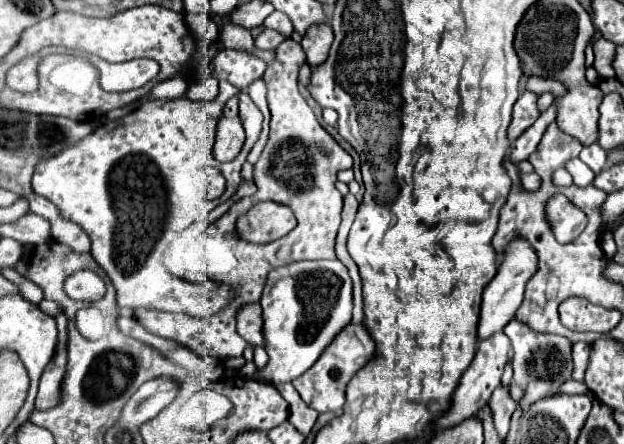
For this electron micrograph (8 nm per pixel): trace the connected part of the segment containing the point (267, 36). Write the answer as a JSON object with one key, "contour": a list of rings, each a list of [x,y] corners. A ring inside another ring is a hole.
{"contour":[[[262,29],[262,33],[256,37],[256,47],[258,49],[274,49],[280,41],[284,41],[286,37],[280,31],[274,29]]]}

